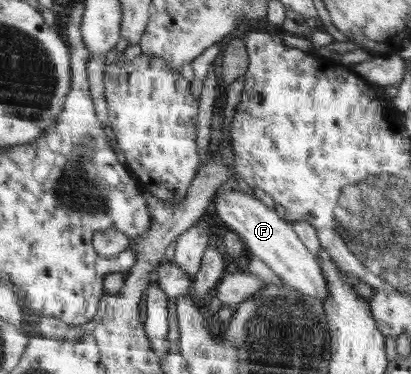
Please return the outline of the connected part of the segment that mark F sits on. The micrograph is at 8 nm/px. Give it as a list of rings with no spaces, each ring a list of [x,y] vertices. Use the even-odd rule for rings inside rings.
[[[228,185],[215,193],[212,206],[212,214],[224,222],[229,230],[239,235],[252,255],[265,262],[284,284],[322,302],[326,300],[329,291],[320,268],[321,264],[318,263],[318,256],[300,242],[301,238],[296,236],[296,231],[292,230],[292,226],[286,224],[286,220],[282,220],[273,208],[268,208],[260,199],[243,193],[238,187],[232,188]]]

